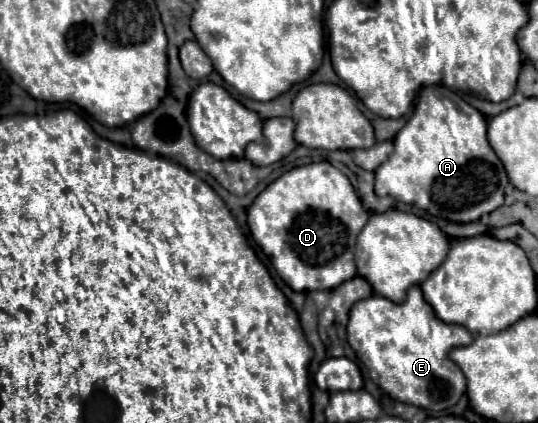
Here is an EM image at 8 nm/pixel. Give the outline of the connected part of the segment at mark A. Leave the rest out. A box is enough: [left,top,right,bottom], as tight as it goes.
[375,84,509,222]

